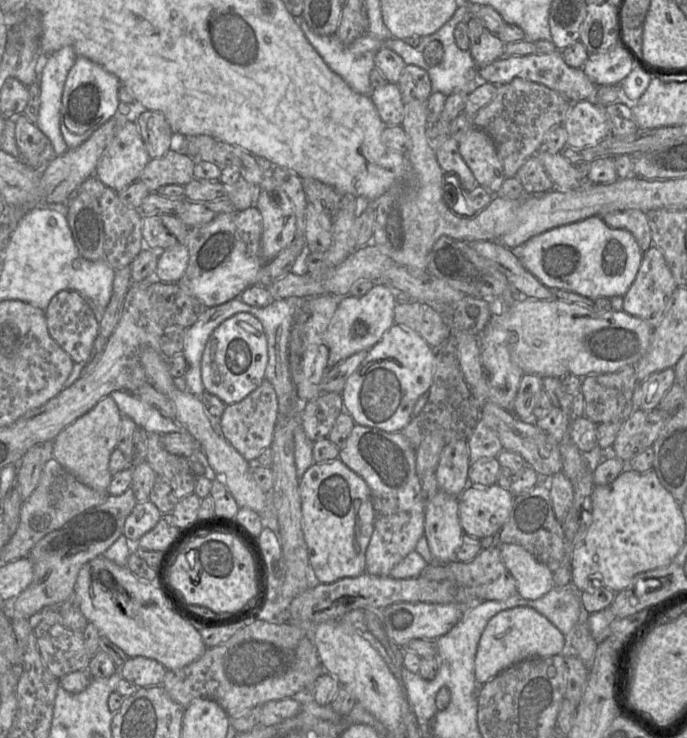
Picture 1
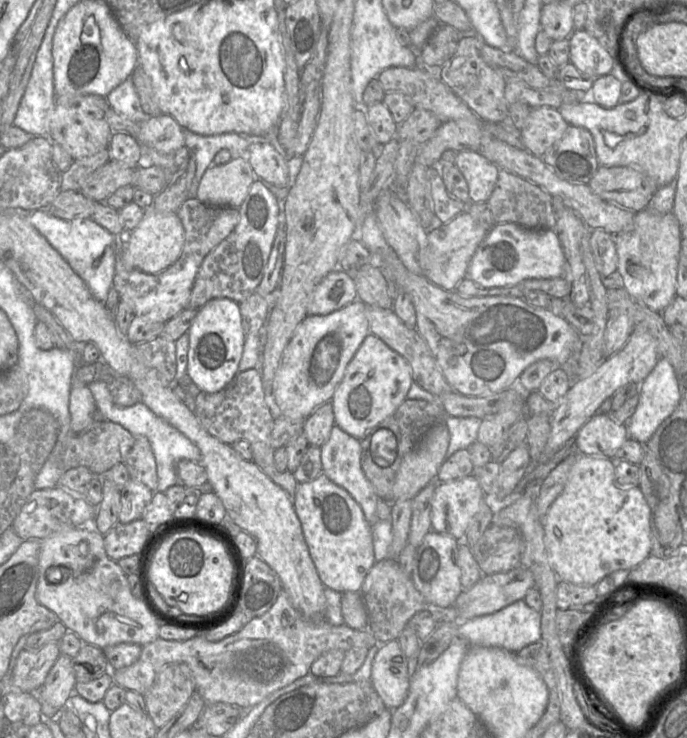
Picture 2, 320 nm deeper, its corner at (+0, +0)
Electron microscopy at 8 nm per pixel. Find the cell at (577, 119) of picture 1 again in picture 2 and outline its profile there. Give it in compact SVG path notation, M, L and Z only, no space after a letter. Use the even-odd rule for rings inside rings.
M537 107L530 110L523 128L519 131L524 149L542 157L565 134L569 124L558 109Z

